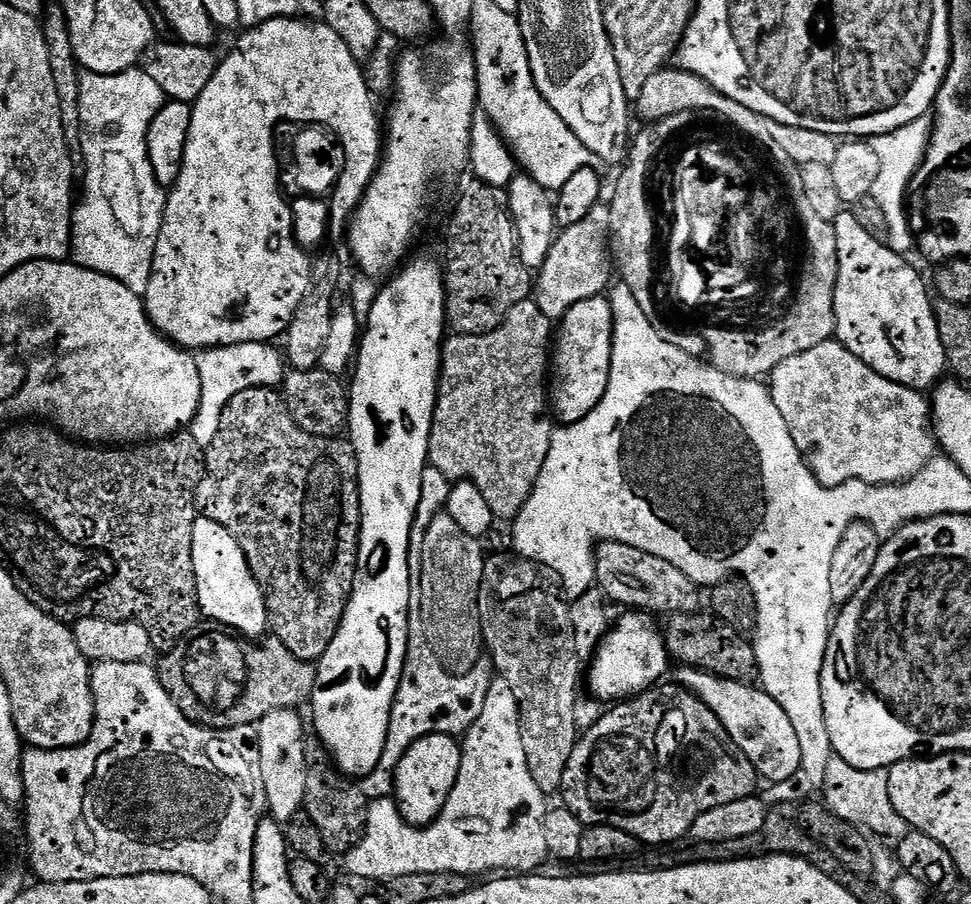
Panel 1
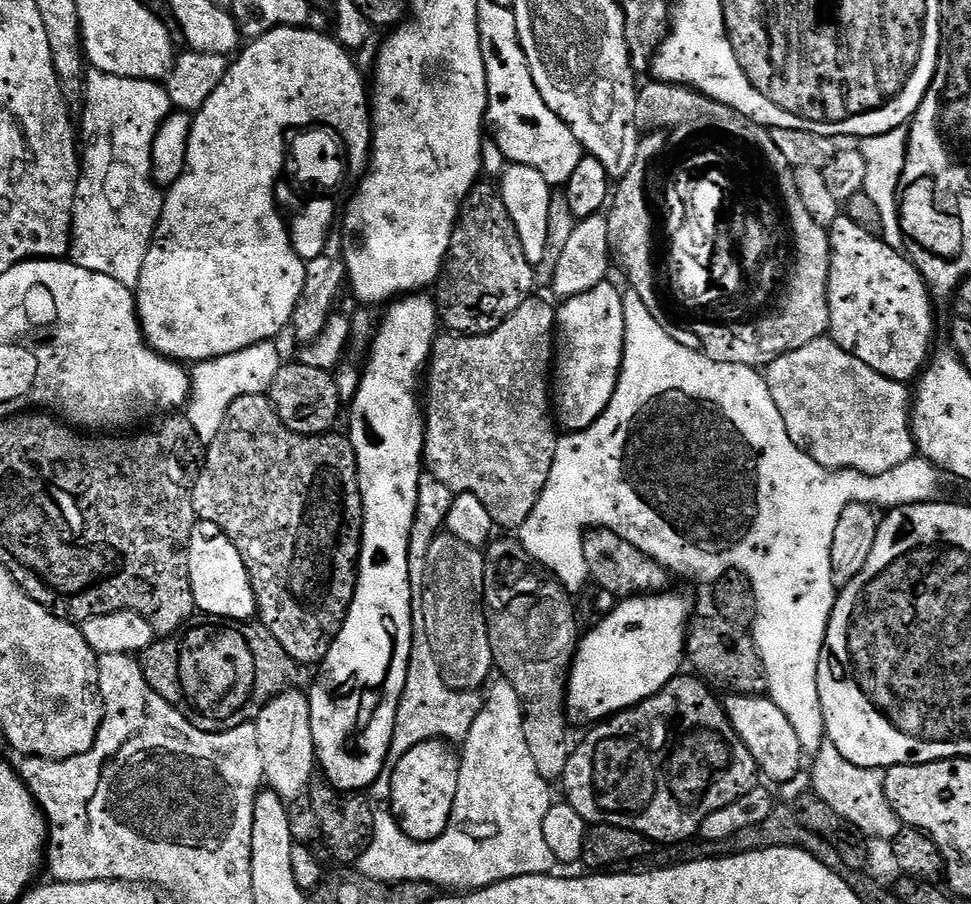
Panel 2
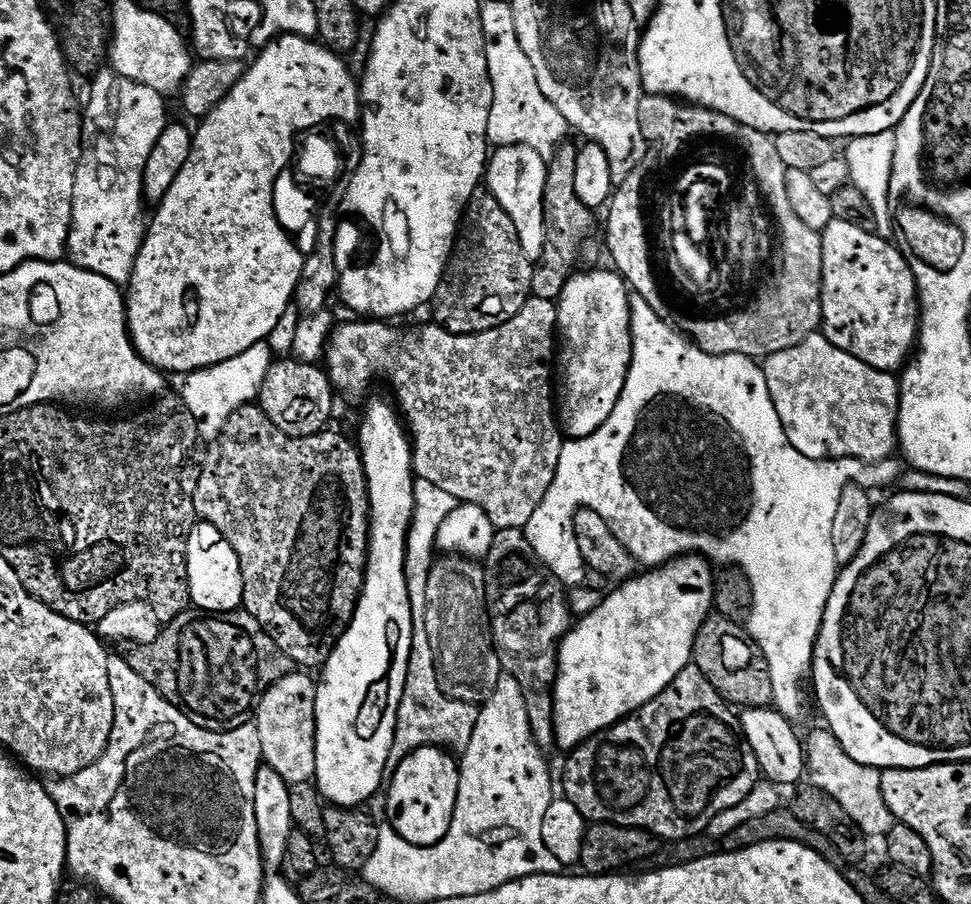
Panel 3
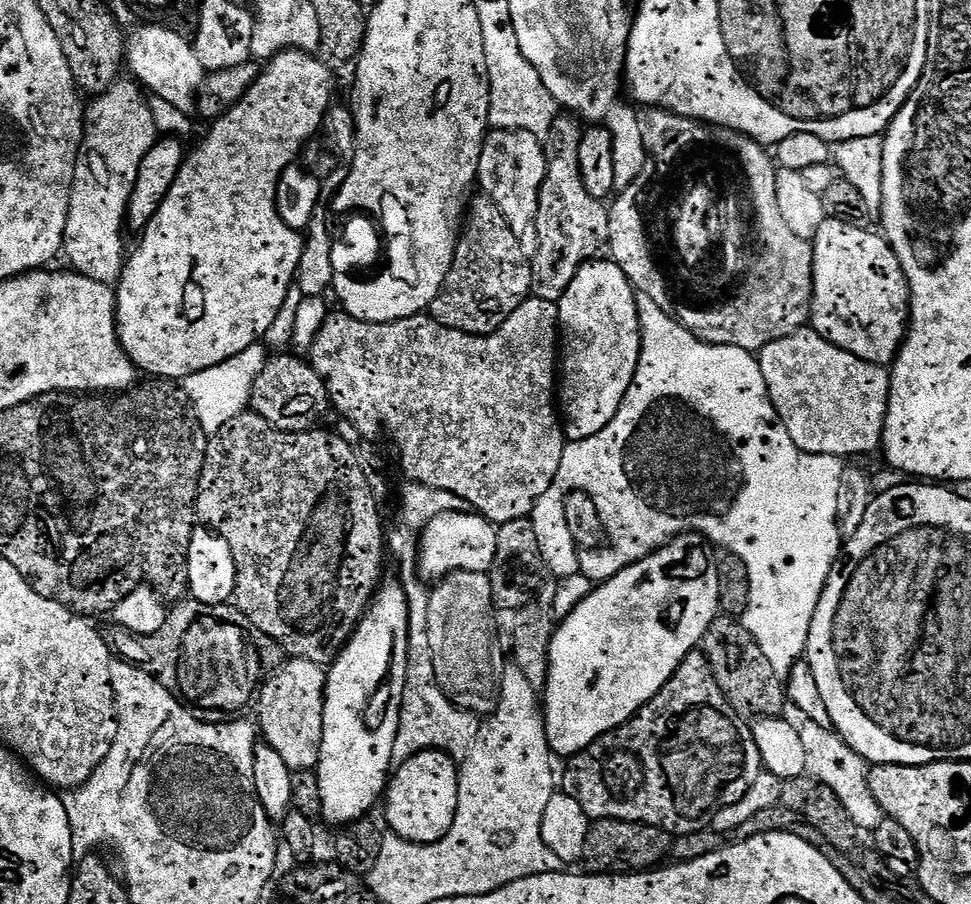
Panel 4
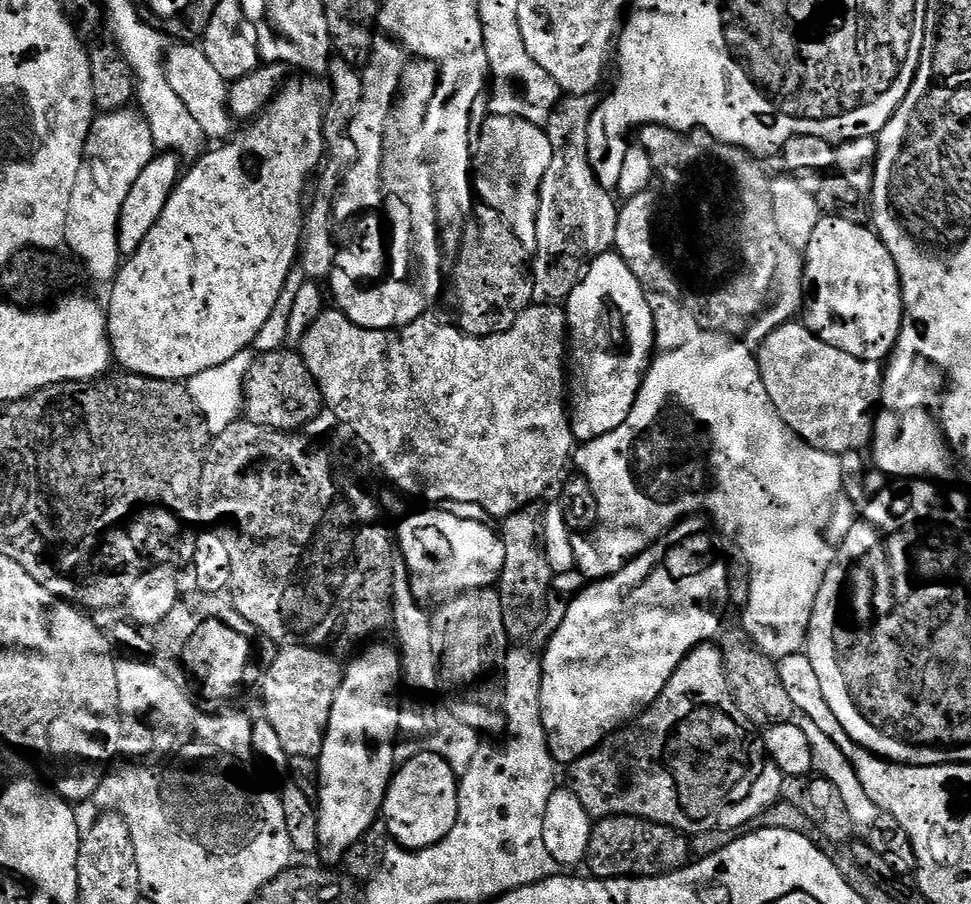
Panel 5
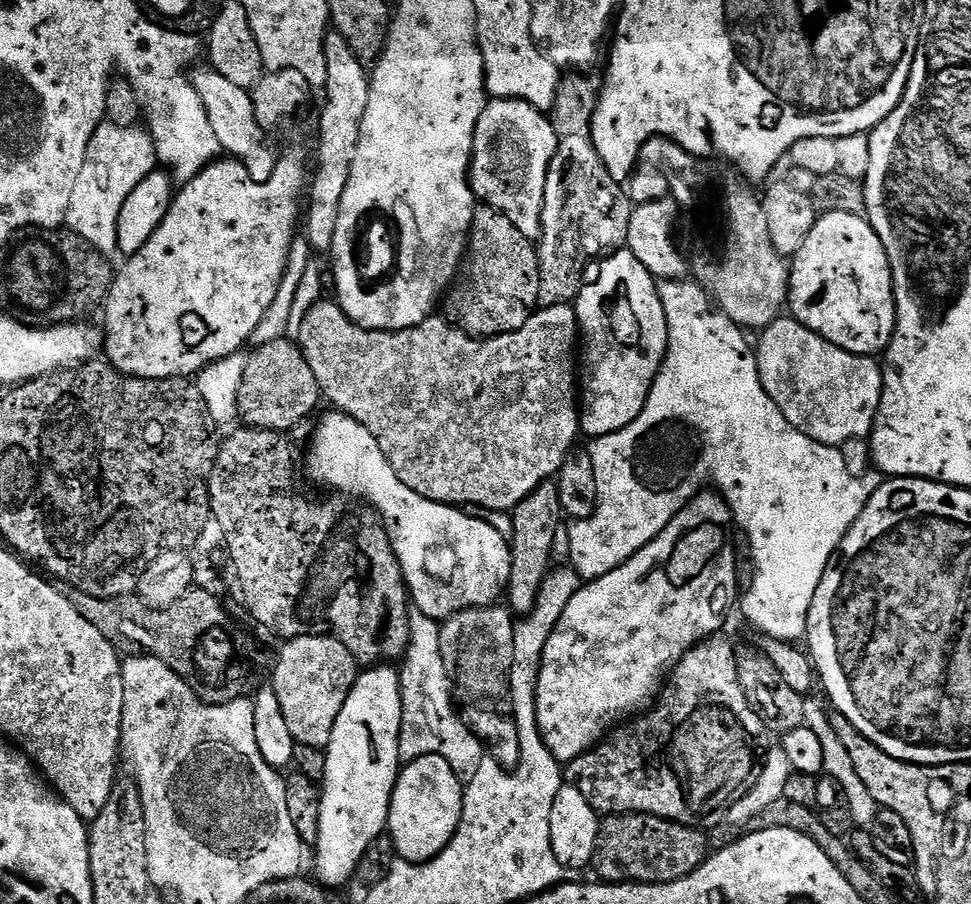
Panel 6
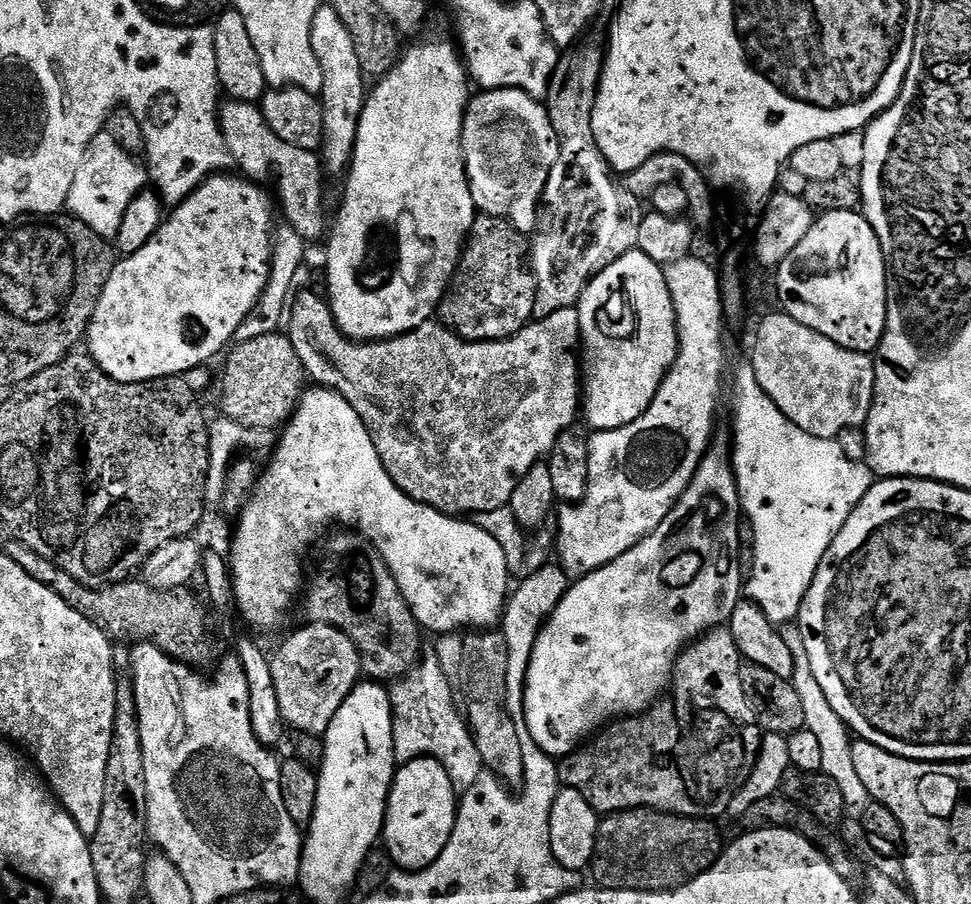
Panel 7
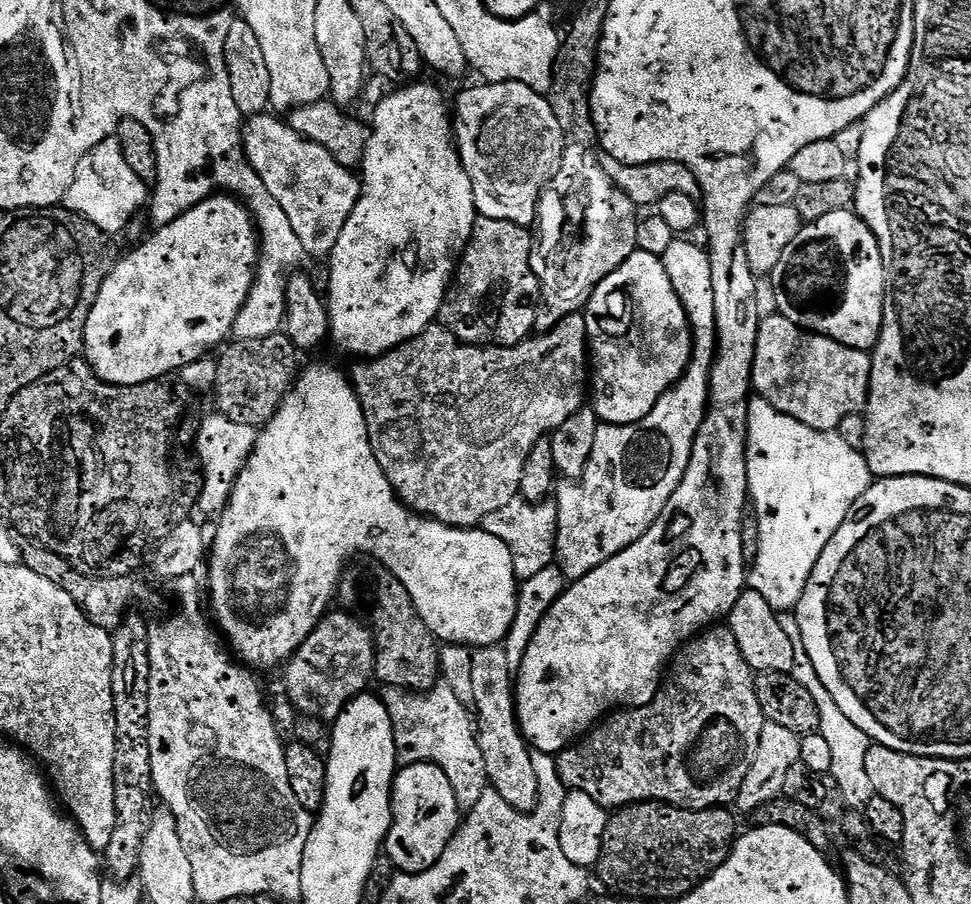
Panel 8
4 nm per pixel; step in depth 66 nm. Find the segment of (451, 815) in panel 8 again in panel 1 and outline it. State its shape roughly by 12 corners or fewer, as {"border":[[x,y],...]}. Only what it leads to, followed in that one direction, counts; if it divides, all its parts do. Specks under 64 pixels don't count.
{"border":[[457,737],[418,738],[396,771],[408,824],[440,817],[462,766]]}

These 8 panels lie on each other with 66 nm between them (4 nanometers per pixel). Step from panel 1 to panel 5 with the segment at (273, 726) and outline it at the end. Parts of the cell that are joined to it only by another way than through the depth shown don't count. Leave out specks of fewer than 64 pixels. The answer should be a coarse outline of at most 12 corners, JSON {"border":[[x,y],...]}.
{"border":[[277,651],[263,715],[288,757],[322,754],[344,668],[327,651]]}

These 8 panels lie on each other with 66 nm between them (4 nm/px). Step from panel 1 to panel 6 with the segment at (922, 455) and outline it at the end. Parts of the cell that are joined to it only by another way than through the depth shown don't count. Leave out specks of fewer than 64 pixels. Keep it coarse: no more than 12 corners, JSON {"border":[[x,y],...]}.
{"border":[[781,318],[754,351],[814,442],[871,437],[884,373]]}

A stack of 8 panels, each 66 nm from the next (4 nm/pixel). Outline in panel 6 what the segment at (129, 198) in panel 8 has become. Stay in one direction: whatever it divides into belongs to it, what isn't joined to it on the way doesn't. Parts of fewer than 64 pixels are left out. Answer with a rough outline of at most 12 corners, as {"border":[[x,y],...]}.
{"border":[[100,124],[67,231],[115,253],[122,204],[157,168],[143,127]]}

